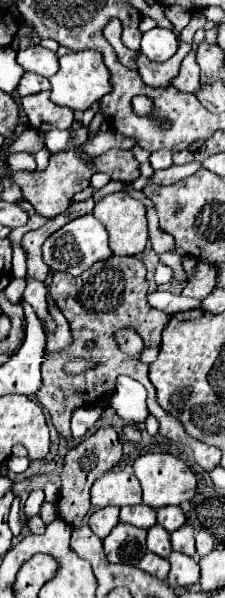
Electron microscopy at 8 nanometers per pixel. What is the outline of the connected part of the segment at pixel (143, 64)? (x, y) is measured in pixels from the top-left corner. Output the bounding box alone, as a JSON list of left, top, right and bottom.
[139,41,191,89]

